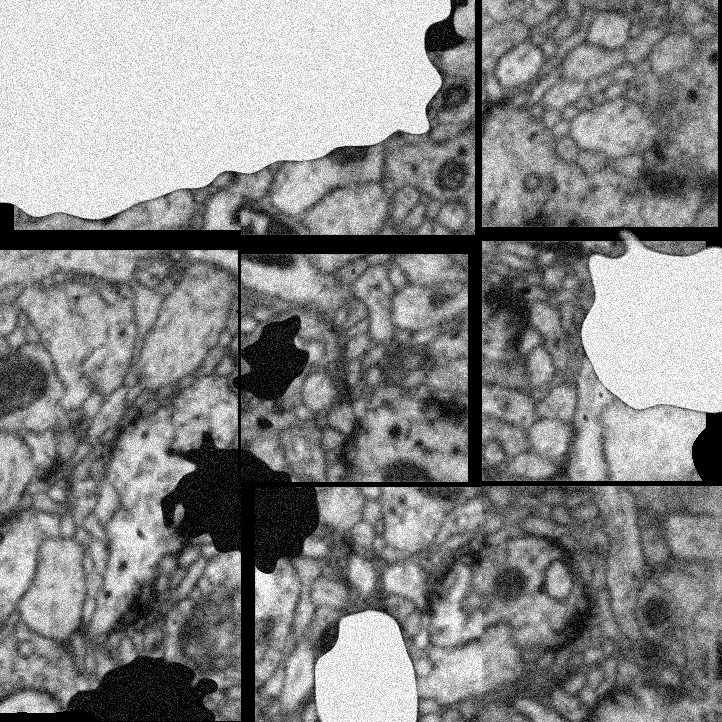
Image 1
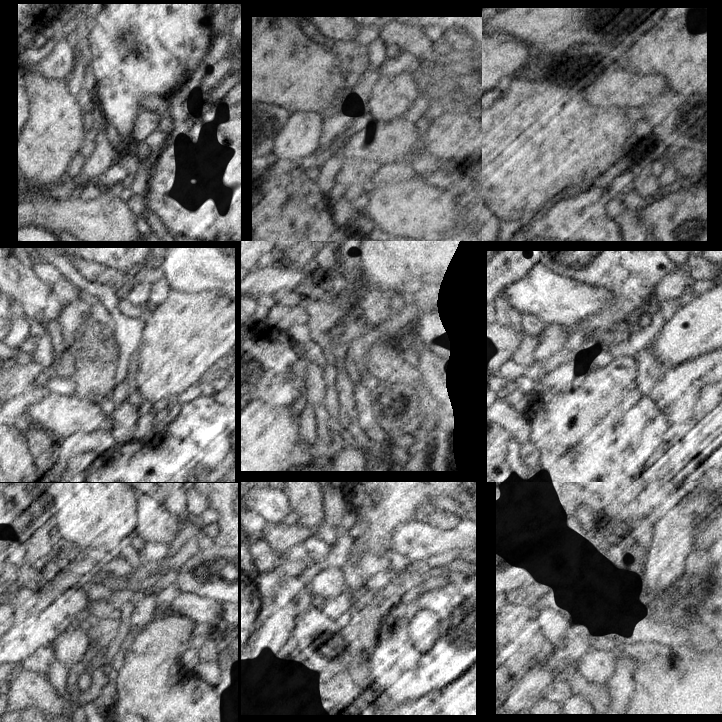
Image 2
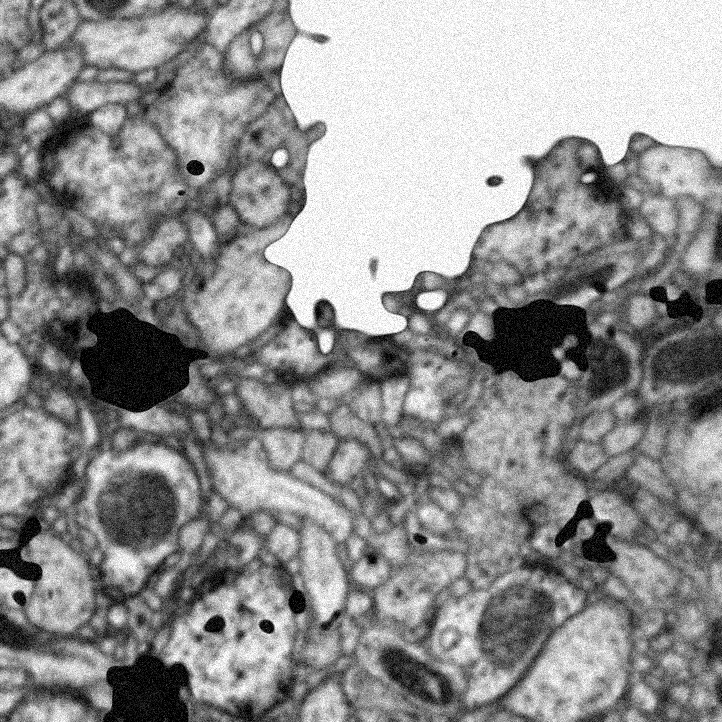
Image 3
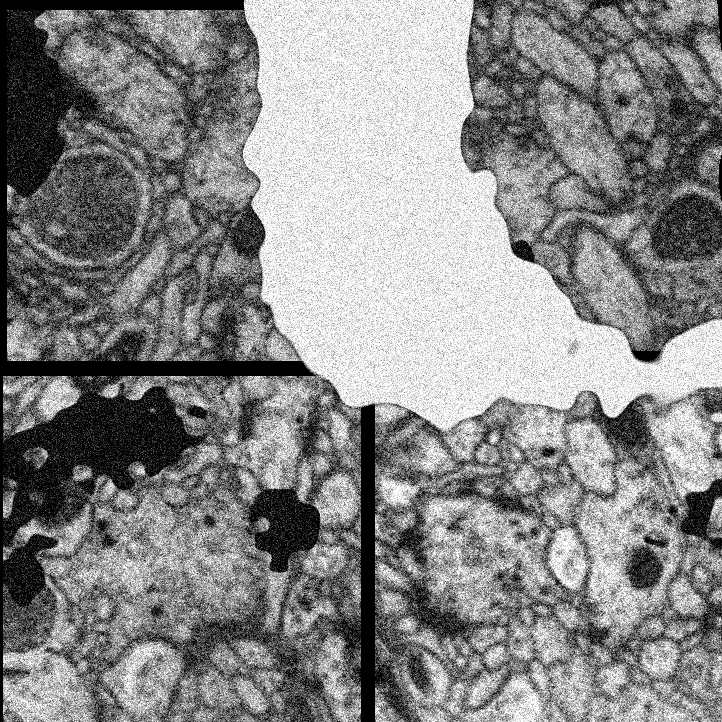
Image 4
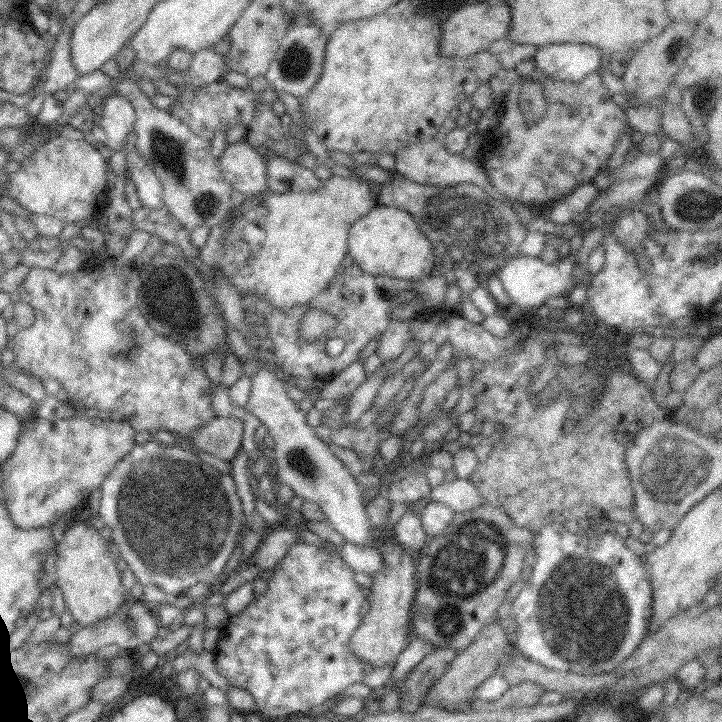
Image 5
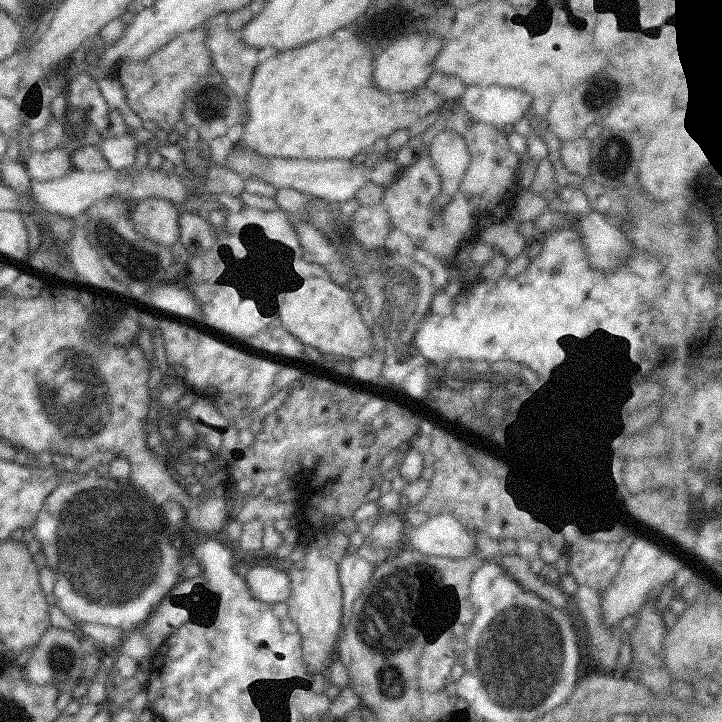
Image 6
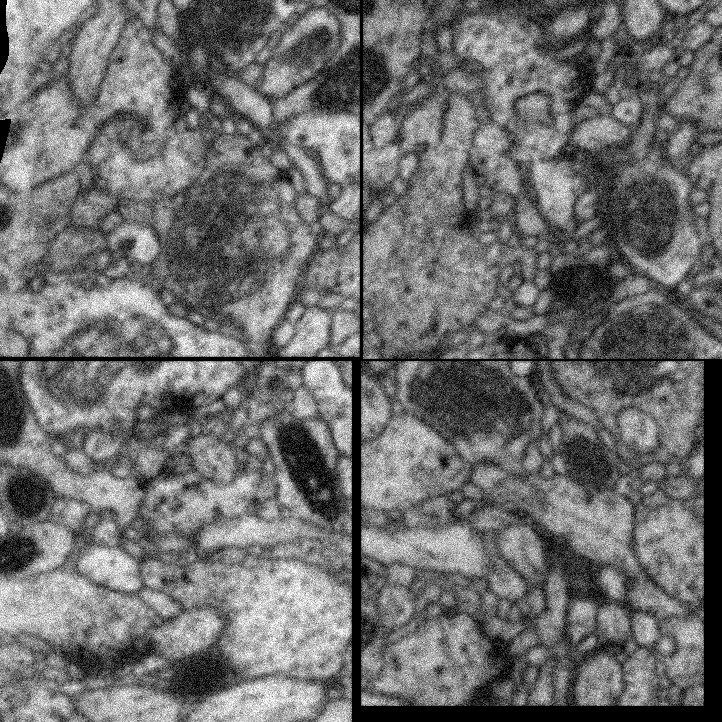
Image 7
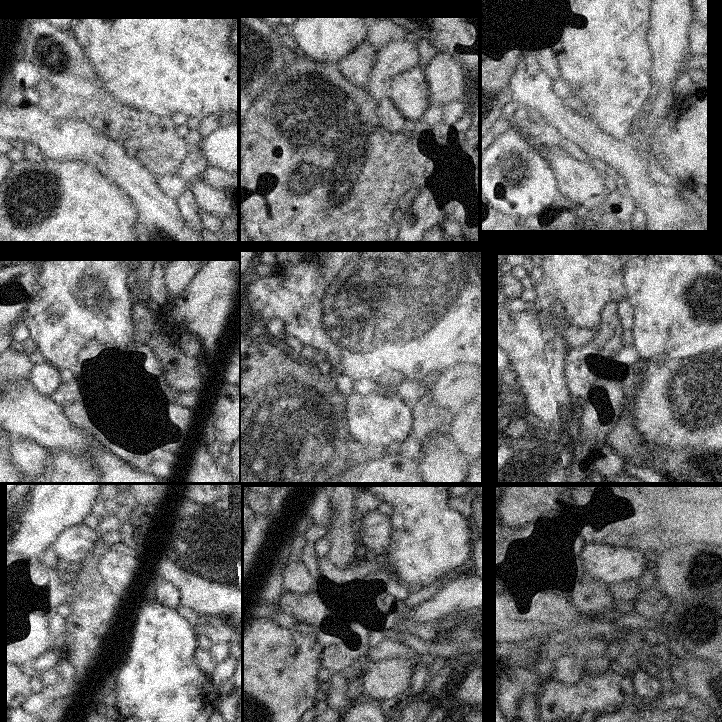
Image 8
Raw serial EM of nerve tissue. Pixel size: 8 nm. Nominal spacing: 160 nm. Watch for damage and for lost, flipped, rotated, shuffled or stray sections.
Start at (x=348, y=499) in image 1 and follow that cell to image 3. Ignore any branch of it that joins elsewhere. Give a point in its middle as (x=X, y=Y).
(x=351, y=457)

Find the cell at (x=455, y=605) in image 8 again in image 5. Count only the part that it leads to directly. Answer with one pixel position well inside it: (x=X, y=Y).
(x=366, y=559)

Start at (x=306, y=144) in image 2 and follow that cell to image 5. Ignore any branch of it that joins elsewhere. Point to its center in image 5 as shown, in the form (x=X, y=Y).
(x=568, y=62)

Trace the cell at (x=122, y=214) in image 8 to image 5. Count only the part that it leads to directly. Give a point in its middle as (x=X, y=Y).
(x=308, y=233)

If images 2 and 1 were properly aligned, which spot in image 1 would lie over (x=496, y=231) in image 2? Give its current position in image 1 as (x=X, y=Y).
(x=268, y=178)

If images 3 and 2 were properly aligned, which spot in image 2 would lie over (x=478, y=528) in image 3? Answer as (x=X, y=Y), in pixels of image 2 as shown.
(x=437, y=533)

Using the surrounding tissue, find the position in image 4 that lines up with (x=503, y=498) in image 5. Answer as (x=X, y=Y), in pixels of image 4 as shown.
(x=111, y=536)

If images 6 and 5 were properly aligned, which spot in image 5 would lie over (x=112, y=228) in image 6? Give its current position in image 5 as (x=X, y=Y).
(x=184, y=162)

